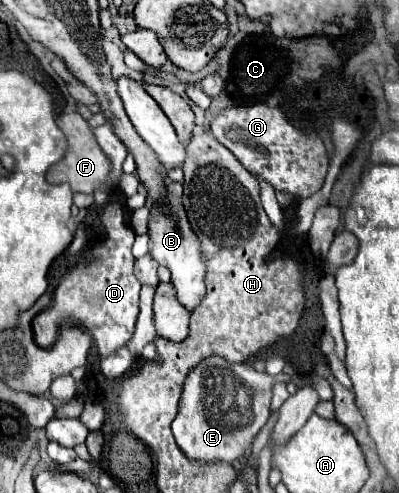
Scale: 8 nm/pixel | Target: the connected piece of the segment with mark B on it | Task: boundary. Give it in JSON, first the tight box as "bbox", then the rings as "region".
{"bbox":[149,183,205,311],"region":[[[169,183],[167,185],[167,209],[171,213],[163,213],[159,207],[153,207],[153,215],[149,219],[149,251],[151,255],[159,261],[159,265],[165,265],[171,271],[171,283],[177,289],[177,299],[179,303],[187,309],[193,311],[205,297],[205,263],[201,259],[199,251],[199,241],[191,231],[191,225],[187,221],[187,215],[181,205],[181,193],[183,187],[181,183]]]}

